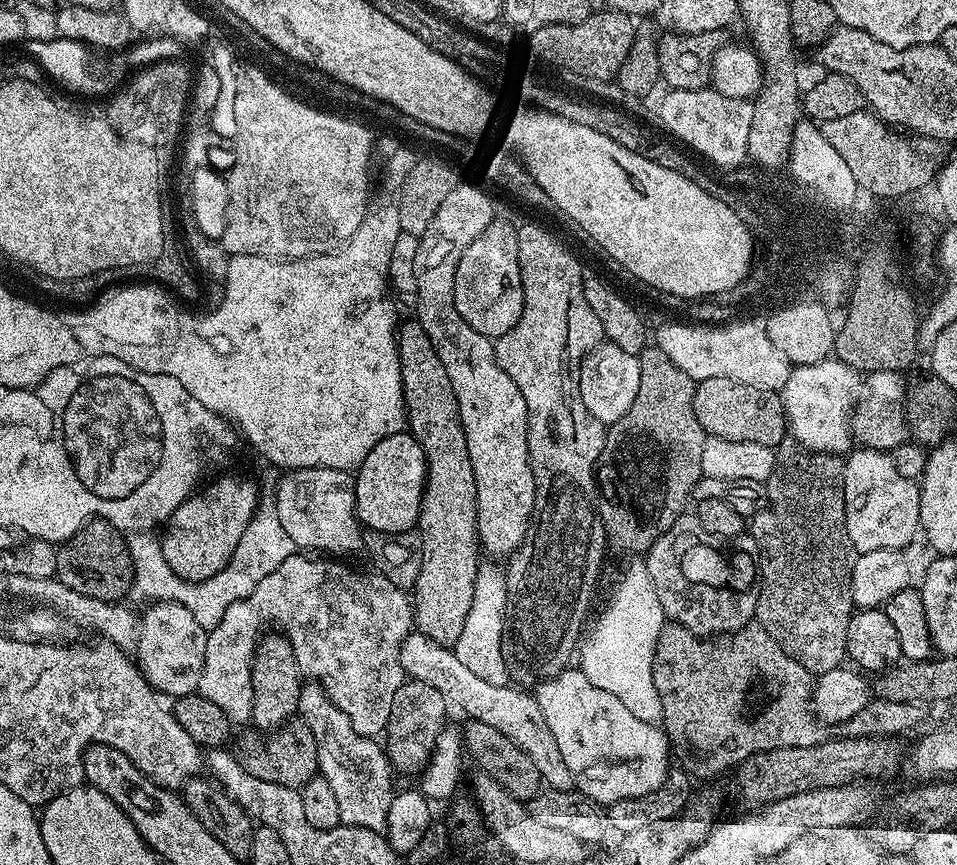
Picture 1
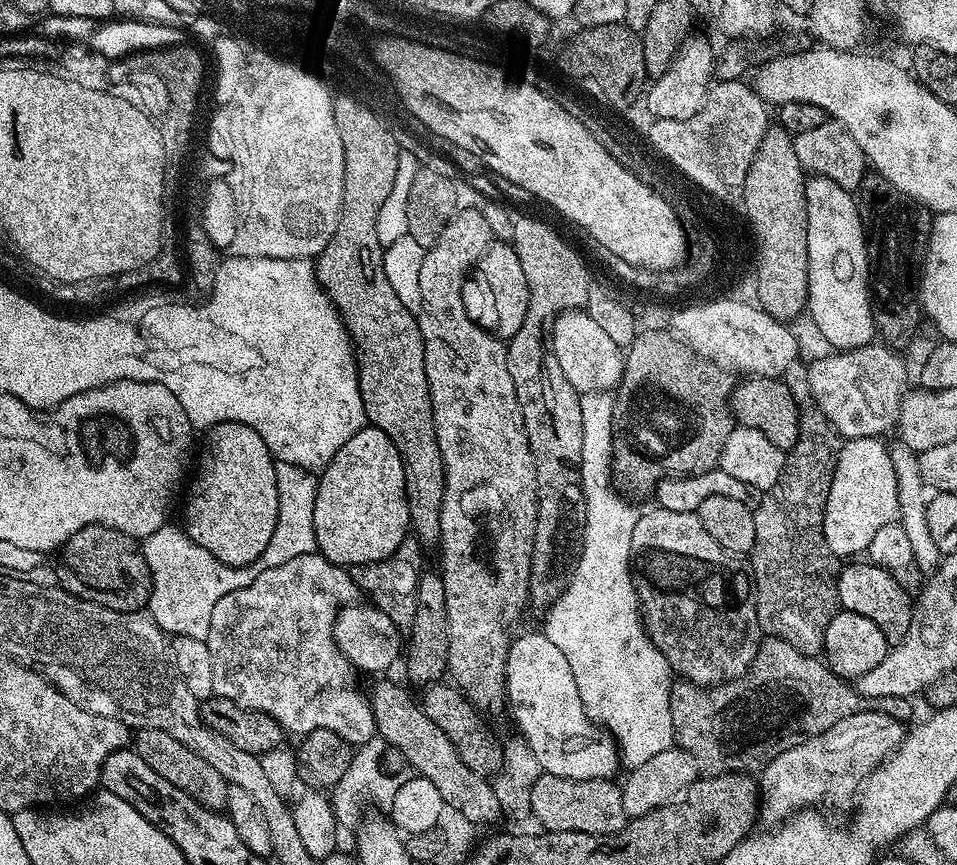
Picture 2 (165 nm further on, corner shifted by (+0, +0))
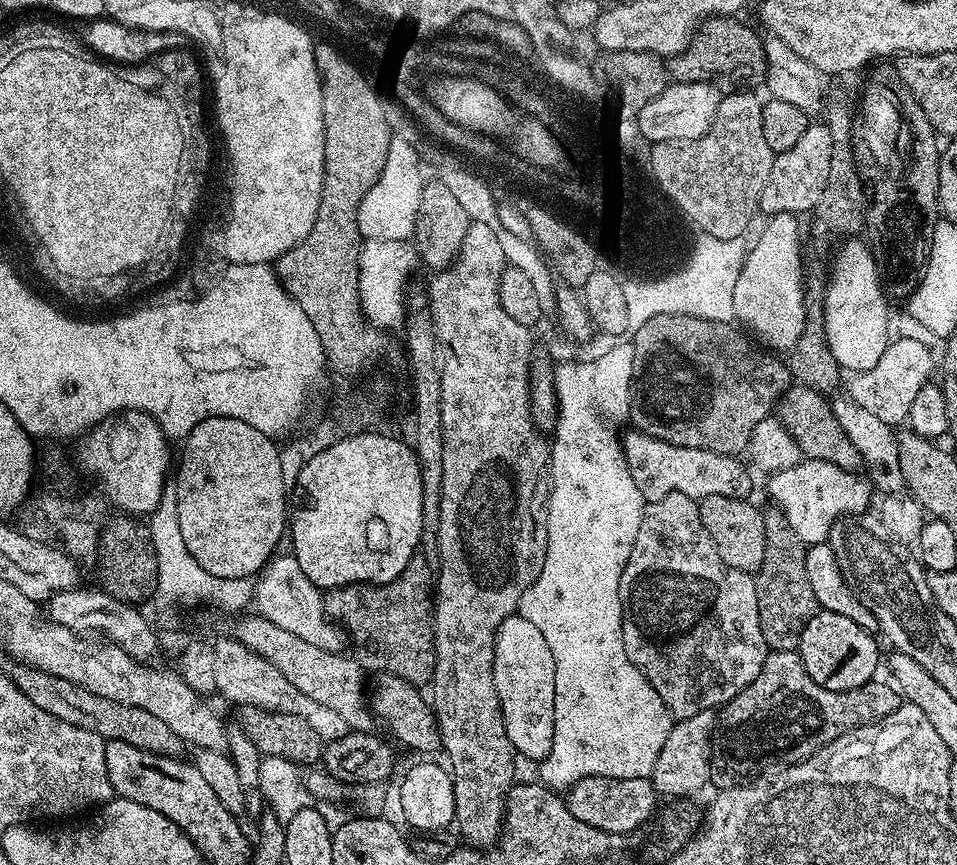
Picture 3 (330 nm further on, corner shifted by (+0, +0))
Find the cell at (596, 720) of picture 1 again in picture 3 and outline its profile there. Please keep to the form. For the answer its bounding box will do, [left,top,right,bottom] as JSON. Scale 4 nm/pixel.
[494,614,554,760]

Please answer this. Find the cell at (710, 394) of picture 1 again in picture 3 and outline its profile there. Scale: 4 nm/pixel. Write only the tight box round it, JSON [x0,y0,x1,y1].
[778,383,862,472]

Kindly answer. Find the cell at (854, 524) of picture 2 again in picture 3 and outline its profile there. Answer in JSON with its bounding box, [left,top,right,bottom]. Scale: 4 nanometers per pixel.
[767,459,874,546]

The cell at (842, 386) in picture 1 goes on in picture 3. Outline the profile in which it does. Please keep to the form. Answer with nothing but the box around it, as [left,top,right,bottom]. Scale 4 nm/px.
[846,336,932,426]

